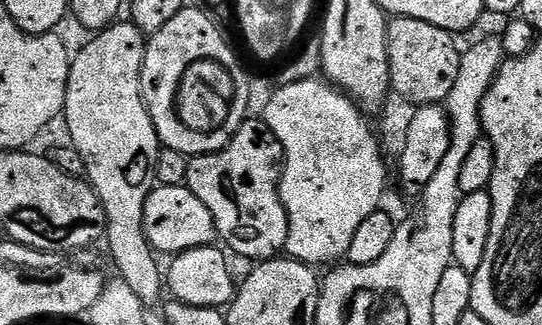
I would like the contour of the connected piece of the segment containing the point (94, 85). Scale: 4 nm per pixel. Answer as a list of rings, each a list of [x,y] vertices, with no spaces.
[[[131,21],[115,22],[111,27],[104,28],[103,31],[93,34],[90,45],[83,49],[82,53],[78,54],[76,59],[71,60],[68,68],[68,84],[66,85],[66,101],[64,102],[64,113],[62,123],[68,126],[68,135],[70,145],[82,155],[85,161],[86,182],[89,187],[95,191],[96,196],[100,198],[100,204],[104,210],[104,221],[106,224],[106,244],[108,243],[108,251],[112,254],[112,263],[116,266],[115,274],[134,289],[134,294],[141,299],[145,305],[156,305],[160,302],[160,294],[165,294],[166,279],[162,274],[162,263],[158,260],[157,252],[153,251],[152,246],[148,244],[148,238],[144,232],[144,210],[146,209],[146,201],[150,197],[150,193],[157,186],[156,182],[156,166],[158,165],[158,157],[162,150],[162,144],[158,133],[152,124],[152,118],[148,112],[148,107],[144,104],[144,95],[140,92],[140,74],[142,73],[142,65],[144,64],[144,48],[146,46],[146,36],[143,35],[134,26]]]

